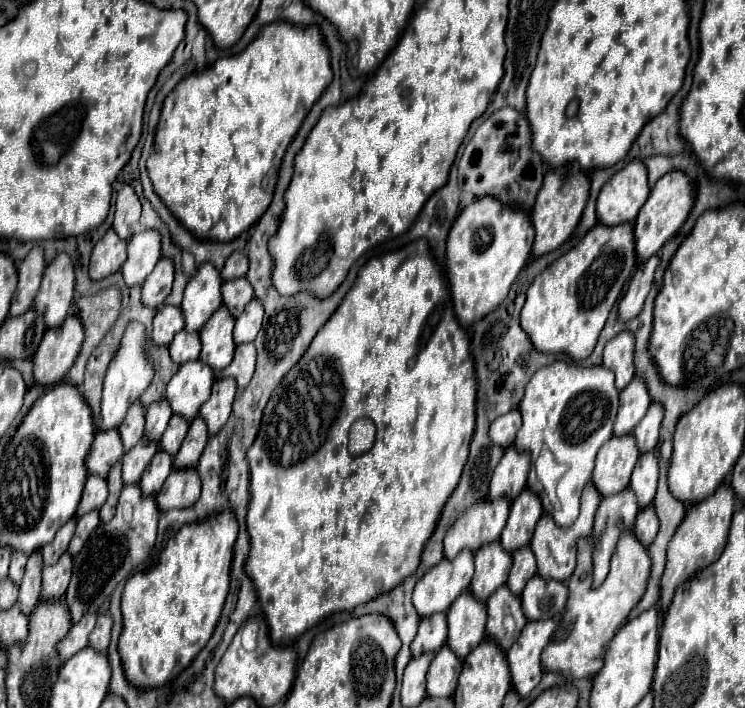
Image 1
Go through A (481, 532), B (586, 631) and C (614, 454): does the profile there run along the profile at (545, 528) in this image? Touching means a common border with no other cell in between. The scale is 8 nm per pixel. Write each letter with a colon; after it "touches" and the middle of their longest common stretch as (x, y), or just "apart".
A: apart
B: touches (576, 556)
C: touches (596, 489)

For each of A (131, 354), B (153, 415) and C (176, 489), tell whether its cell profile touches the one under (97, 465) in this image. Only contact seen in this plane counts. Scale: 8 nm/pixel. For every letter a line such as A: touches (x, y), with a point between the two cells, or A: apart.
A: touches (106, 430)
B: apart
C: apart

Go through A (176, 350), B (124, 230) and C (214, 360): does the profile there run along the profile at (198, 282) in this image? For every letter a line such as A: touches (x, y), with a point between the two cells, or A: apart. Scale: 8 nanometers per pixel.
A: touches (189, 331)
B: apart
C: touches (209, 318)

